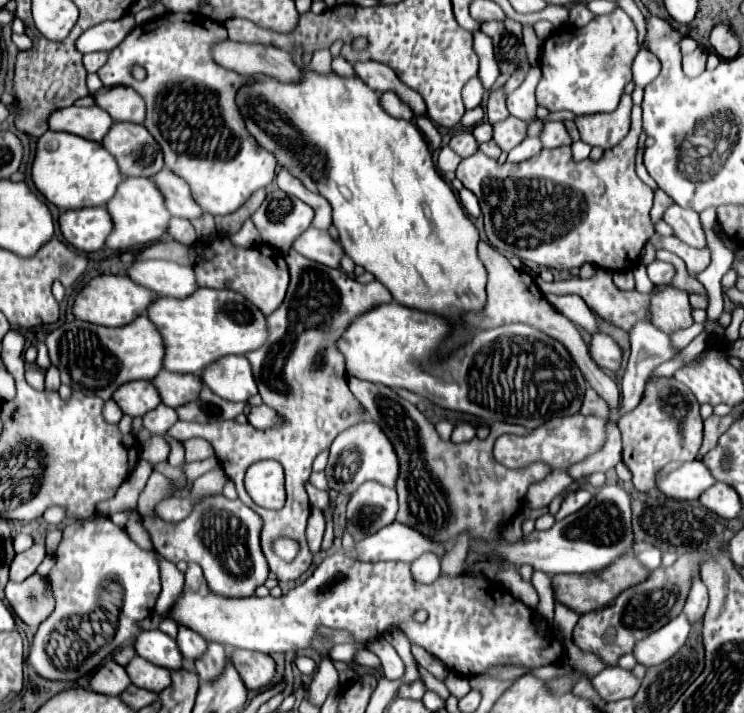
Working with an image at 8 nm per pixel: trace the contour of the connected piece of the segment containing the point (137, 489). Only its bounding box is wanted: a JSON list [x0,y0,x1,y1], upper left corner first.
[98,460,152,516]

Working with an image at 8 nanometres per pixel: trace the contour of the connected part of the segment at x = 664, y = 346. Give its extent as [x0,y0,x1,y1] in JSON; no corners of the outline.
[620,322,680,414]

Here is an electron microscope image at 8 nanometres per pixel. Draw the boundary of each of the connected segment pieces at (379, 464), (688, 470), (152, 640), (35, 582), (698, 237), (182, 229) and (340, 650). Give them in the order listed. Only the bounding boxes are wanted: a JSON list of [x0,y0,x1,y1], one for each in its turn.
[[326,420,400,494],[654,460,716,500],[134,630,184,670],[6,574,54,632],[664,204,706,248],[166,218,198,246],[330,644,360,662]]

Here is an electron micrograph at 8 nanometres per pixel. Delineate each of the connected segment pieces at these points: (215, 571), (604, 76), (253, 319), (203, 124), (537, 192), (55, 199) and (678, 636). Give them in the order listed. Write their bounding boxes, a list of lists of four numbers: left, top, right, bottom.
[[142,494,268,598],[536,8,640,116],[148,288,266,374],[98,12,278,216],[458,106,654,270],[32,130,122,210],[632,614,690,668]]

